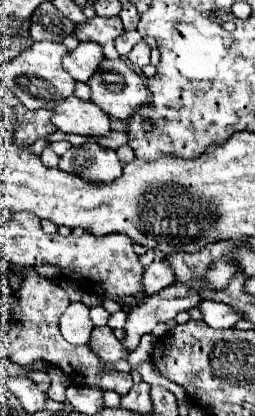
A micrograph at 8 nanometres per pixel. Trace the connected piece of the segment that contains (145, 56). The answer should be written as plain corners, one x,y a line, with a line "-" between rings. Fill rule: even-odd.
138,41
134,49
128,53
128,61
132,63
134,69
142,69
144,65
150,63
150,45
146,41

